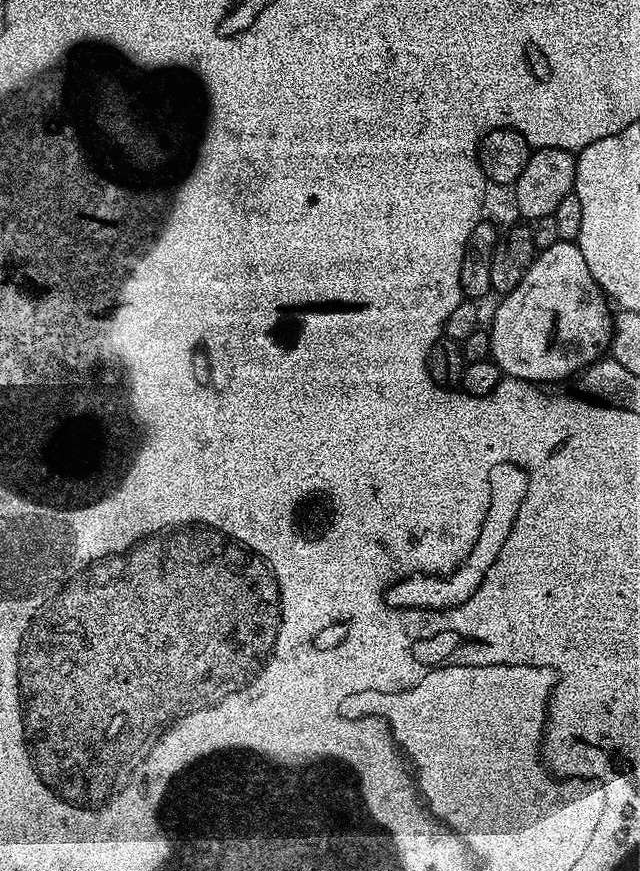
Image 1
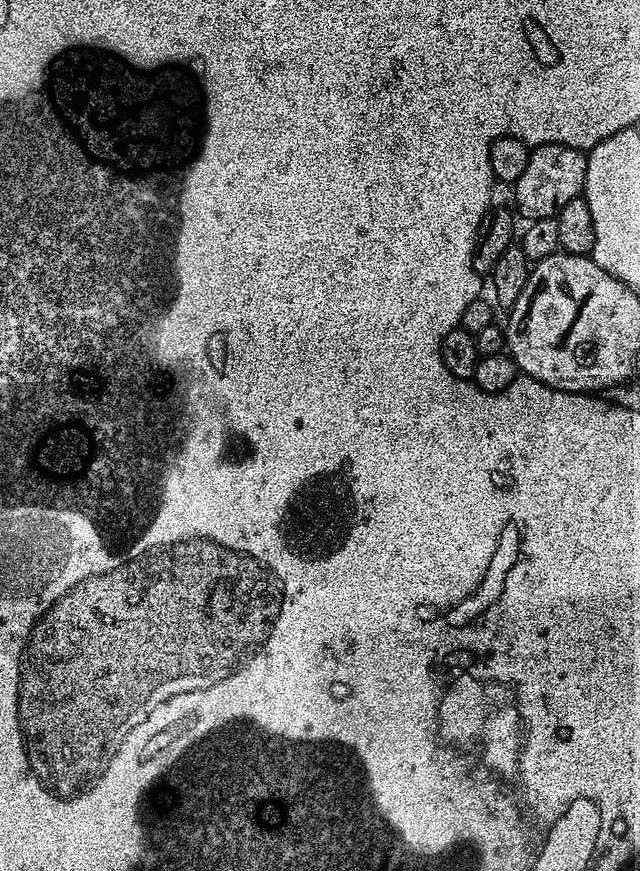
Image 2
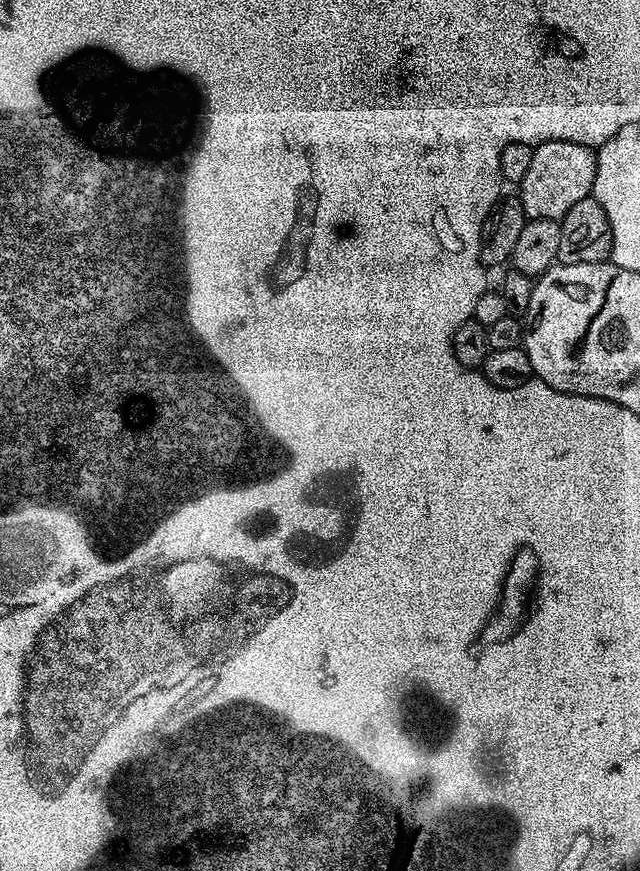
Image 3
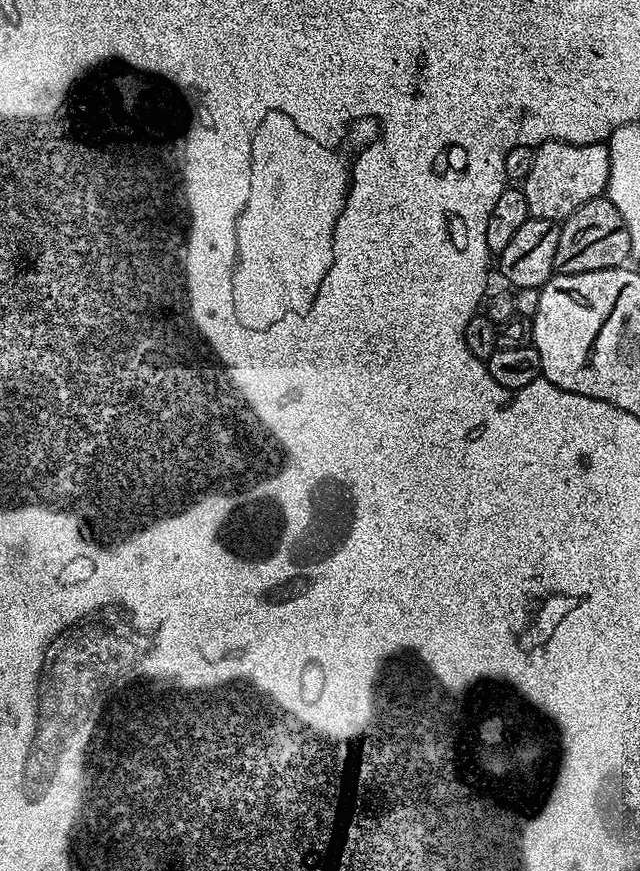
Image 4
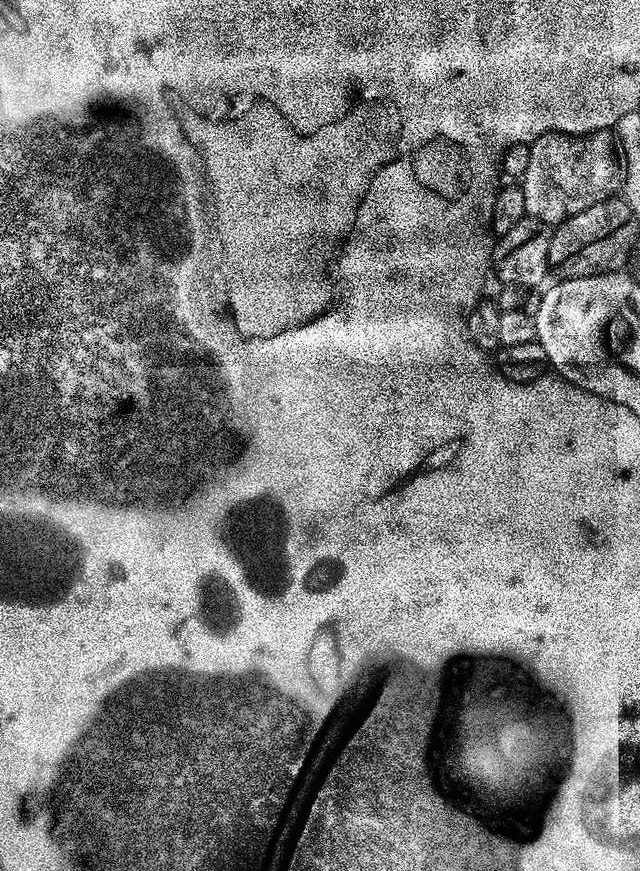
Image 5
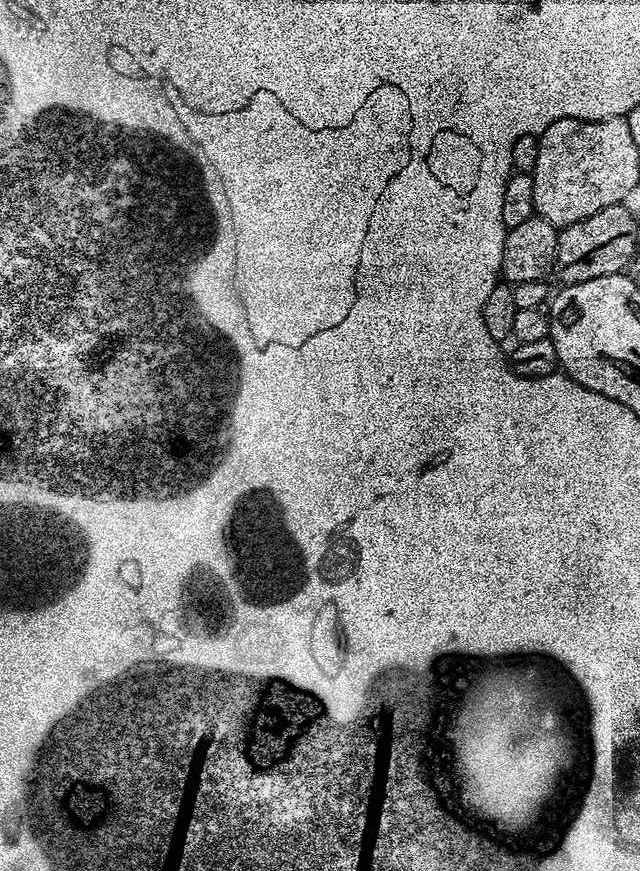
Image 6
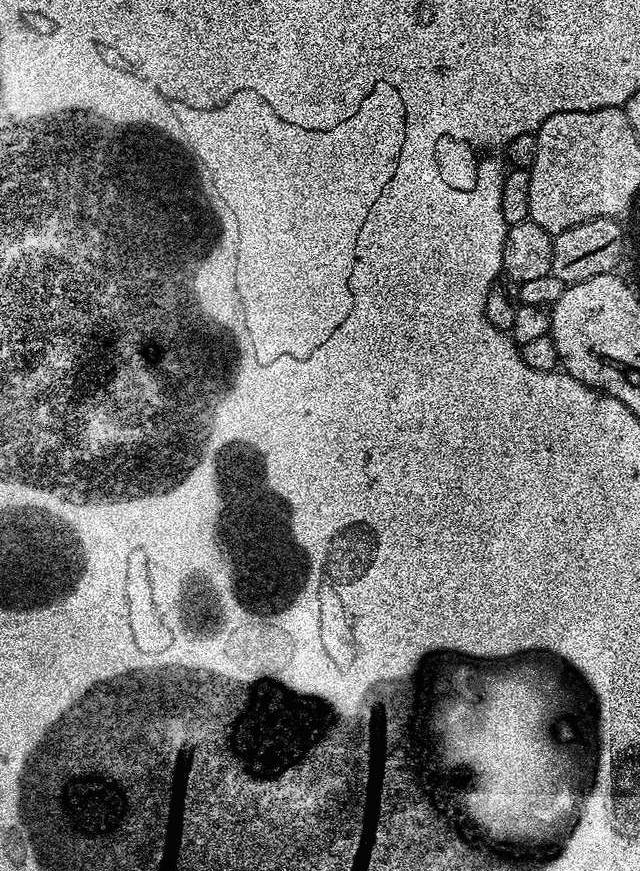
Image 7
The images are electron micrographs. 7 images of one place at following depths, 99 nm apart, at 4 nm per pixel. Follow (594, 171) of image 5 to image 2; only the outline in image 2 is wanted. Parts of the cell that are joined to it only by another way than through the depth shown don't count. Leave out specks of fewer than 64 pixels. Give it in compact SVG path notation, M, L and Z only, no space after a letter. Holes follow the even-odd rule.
M537 144L529 151L526 170L514 185L516 191L515 211L525 216L525 221L550 219L560 215L566 202L577 199L583 193L586 182L588 157L581 149L565 144Z

